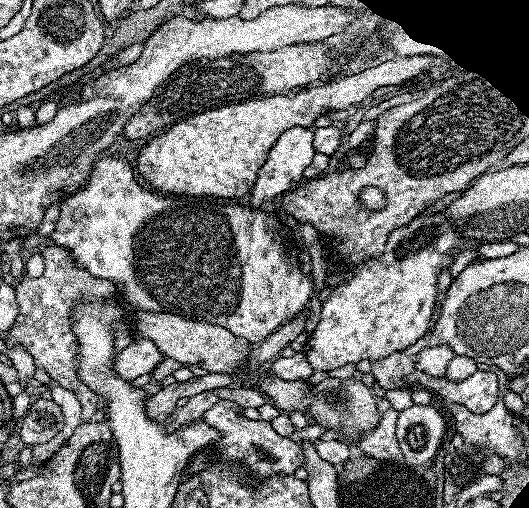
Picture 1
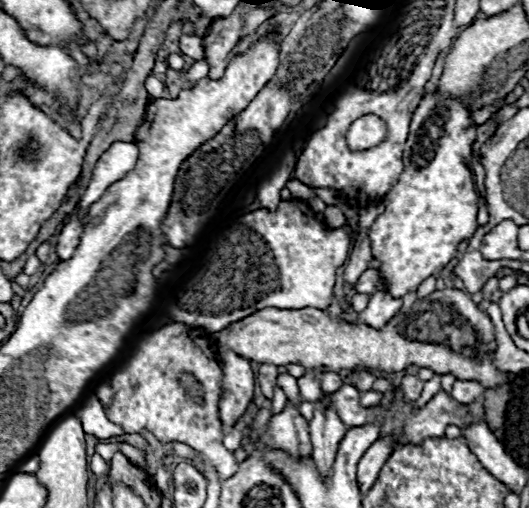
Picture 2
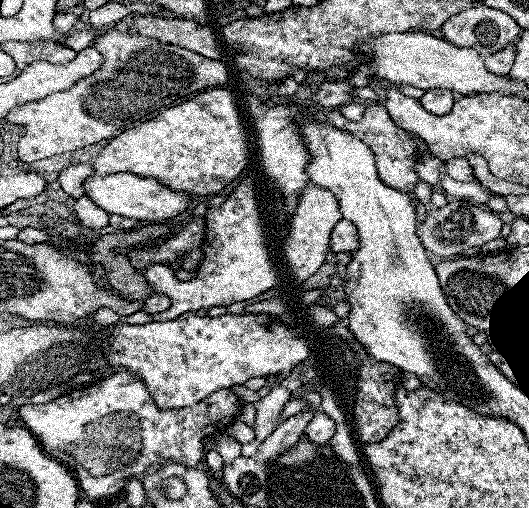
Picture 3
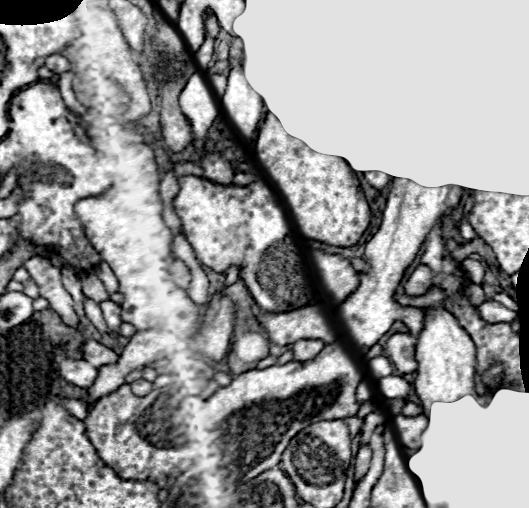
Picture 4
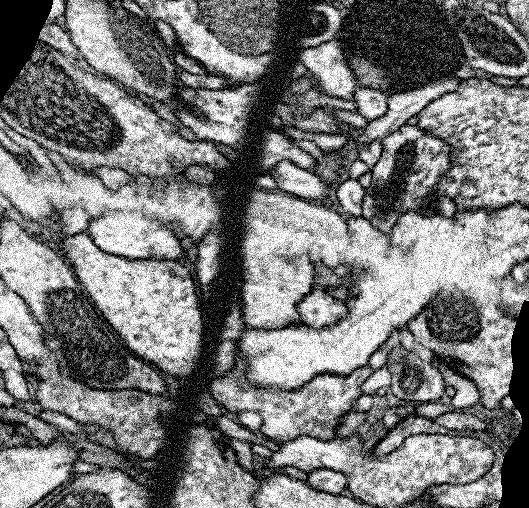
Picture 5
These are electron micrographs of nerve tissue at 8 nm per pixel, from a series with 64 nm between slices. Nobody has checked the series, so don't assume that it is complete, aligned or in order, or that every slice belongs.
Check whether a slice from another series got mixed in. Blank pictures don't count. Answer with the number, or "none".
none

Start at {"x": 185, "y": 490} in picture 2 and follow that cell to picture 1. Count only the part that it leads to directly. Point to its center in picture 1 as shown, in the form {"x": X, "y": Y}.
{"x": 44, "y": 420}

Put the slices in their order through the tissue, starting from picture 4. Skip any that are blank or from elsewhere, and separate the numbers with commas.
4, 3, 5, 1, 2

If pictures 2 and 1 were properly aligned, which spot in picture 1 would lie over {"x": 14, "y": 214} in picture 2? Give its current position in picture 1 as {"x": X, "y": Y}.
{"x": 22, "y": 63}

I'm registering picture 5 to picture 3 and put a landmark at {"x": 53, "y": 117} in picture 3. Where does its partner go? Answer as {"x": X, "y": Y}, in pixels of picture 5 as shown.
{"x": 15, "y": 270}

